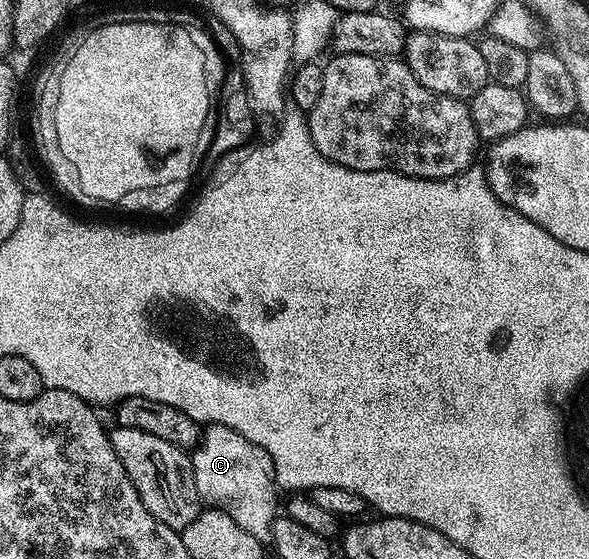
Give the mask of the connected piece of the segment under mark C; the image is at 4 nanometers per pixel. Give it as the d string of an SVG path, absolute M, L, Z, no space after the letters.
M207 424L201 429L200 439L189 458L199 501L228 514L228 518L248 530L252 538L269 541L276 515L274 503L280 492L274 482L274 467L268 450L226 424Z

